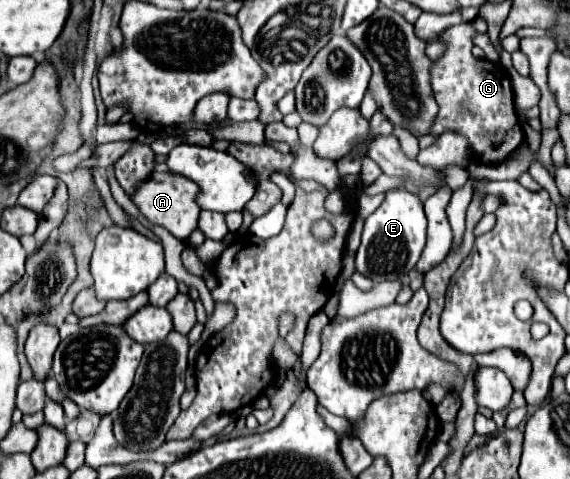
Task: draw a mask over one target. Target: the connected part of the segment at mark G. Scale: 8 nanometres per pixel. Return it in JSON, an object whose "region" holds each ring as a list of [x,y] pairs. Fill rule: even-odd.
{"region":[[[473,24],[451,26],[439,36],[439,42],[445,44],[445,52],[431,66],[431,88],[439,104],[439,114],[429,134],[457,132],[467,138],[475,158],[483,158],[485,164],[499,164],[521,146],[525,134],[515,112],[509,74],[501,66],[489,60],[477,60],[471,54],[475,36],[477,30]]]}

